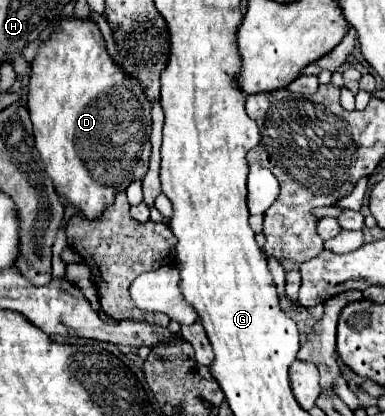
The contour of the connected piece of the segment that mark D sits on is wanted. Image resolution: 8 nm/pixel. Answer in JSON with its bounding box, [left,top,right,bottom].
[27,18,151,220]

